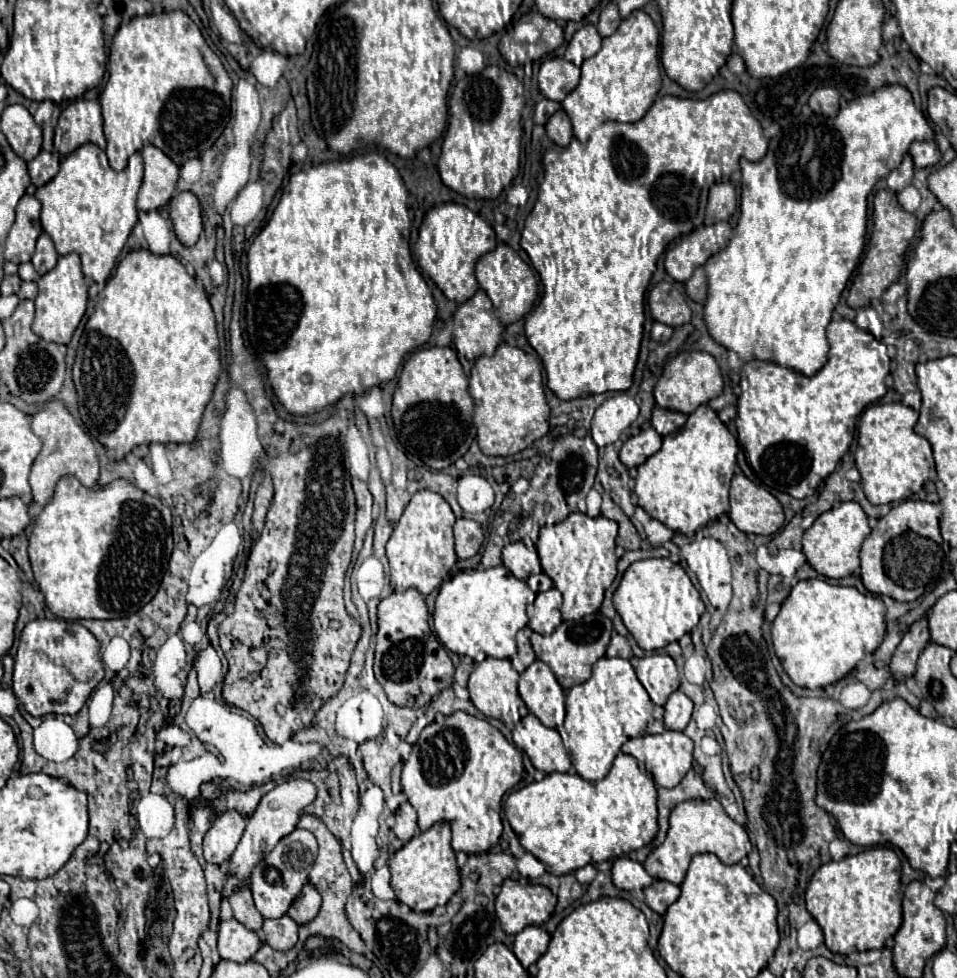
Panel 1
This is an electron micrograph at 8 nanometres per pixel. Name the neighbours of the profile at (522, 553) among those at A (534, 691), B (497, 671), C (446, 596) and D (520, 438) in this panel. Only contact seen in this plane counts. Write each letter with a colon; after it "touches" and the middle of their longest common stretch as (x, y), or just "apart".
A: apart
B: apart
C: touches (513, 573)
D: apart

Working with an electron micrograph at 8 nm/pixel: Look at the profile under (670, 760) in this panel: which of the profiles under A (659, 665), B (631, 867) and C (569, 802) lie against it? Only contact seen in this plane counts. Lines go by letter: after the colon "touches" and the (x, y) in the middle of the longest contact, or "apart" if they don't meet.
A: apart
B: apart
C: touches (643, 765)

